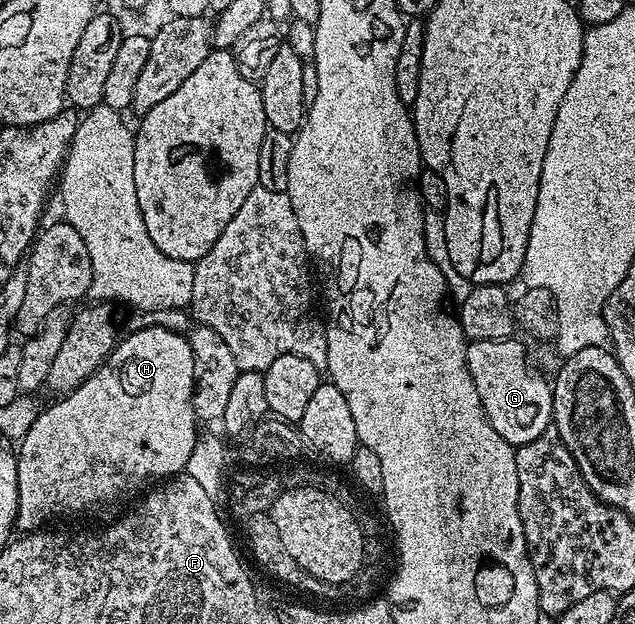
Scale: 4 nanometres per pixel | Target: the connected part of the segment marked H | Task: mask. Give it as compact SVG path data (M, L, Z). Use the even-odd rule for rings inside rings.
M145 327L142 331L133 331L129 336L122 338L110 353L105 364L97 370L83 385L73 388L72 391L62 394L58 403L53 403L49 408L38 410L35 421L16 448L17 456L17 522L16 526L22 532L28 533L46 526L48 519L56 515L81 515L92 507L101 507L104 503L113 503L120 495L136 489L140 483L148 479L153 481L165 481L170 477L176 477L185 470L188 458L191 457L191 449L195 447L195 441L199 434L199 420L193 411L193 381L195 379L195 361L191 353L191 345L184 334L177 331L168 331L165 327Z

